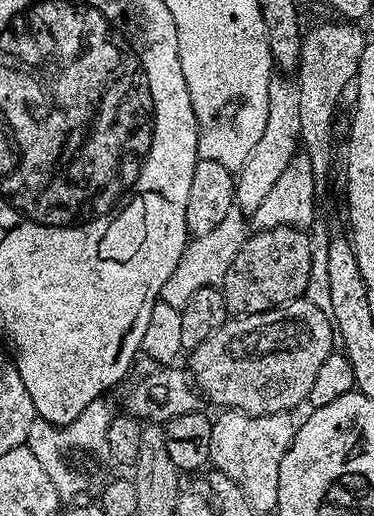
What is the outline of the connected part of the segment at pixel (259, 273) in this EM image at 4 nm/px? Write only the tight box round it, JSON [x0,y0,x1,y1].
[219,226,312,315]

